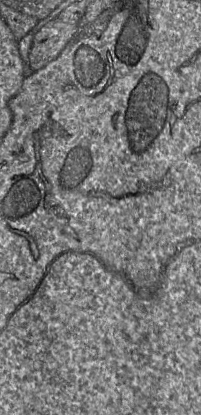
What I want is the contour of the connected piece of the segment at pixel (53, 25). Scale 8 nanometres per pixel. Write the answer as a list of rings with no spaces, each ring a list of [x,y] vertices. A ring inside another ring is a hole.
[[[53,19],[34,36],[29,52],[29,66],[33,72],[56,59],[78,31],[78,23]]]

